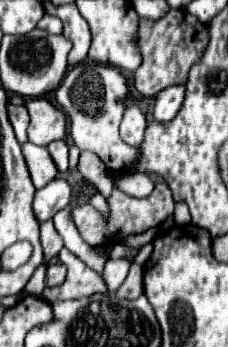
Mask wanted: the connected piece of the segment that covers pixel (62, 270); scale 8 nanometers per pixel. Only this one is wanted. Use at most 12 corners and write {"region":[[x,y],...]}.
{"region":[[62,265],[47,267],[47,285],[65,281],[67,269]]}

